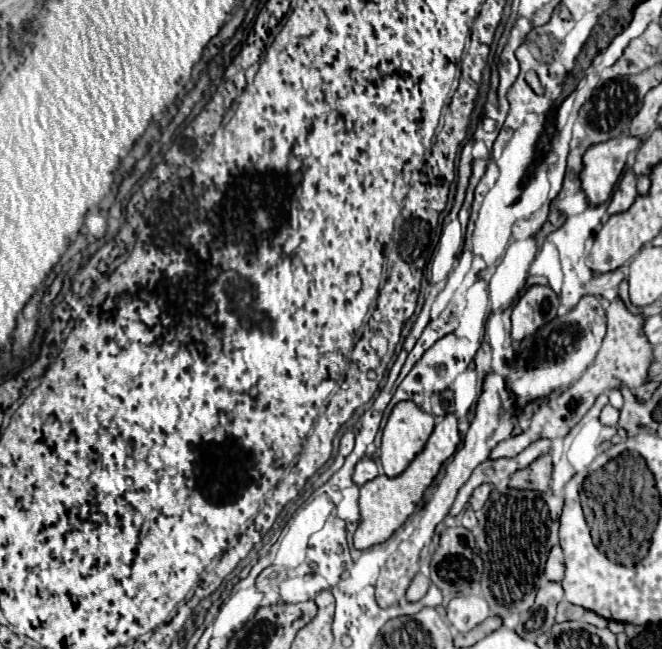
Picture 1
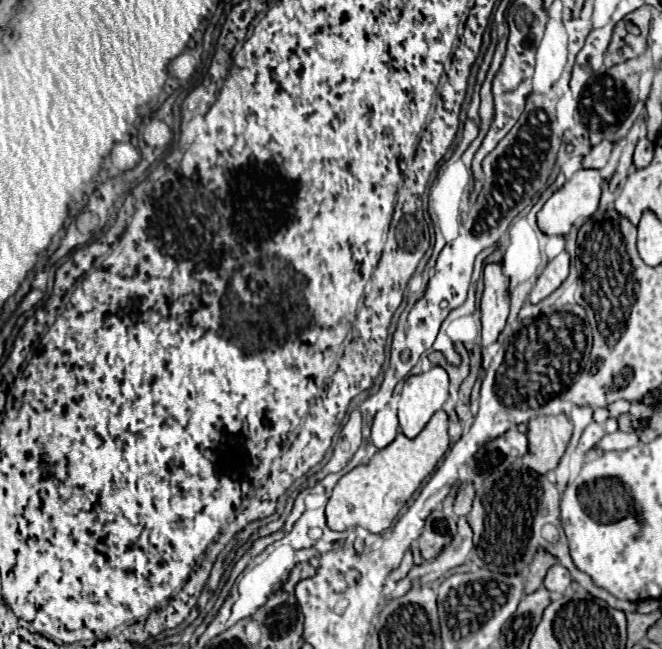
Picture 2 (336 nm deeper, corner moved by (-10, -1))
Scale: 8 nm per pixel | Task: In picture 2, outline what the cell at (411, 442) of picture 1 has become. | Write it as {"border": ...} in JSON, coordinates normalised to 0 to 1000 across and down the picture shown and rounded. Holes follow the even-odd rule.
{"border":[[[656,564],[653,570],[616,579],[610,586],[601,616],[601,650],[613,675],[628,675],[653,638],[677,616],[677,576],[671,567]]]}

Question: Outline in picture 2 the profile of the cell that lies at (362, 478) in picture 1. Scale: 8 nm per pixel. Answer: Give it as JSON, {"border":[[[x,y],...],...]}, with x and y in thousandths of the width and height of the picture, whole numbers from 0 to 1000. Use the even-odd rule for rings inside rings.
{"border":[[[583,626],[580,632],[574,632],[565,641],[565,653],[562,653],[562,684],[577,693],[580,687],[592,684],[595,675],[601,669],[601,644],[598,644],[598,632],[595,626]]]}

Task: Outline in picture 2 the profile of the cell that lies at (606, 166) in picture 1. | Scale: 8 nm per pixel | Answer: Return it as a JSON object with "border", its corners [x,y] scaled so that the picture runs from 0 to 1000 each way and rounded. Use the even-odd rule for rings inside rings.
{"border":[[[876,259],[843,296],[834,299],[834,305],[822,314],[822,320],[813,327],[813,348],[825,361],[855,361],[864,351],[864,342],[873,336],[891,336],[906,314],[909,299],[909,271],[906,262],[882,262]]]}

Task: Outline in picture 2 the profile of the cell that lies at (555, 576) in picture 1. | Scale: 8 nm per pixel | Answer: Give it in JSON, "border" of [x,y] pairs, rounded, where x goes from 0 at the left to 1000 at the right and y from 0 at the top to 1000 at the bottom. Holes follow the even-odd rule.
{"border":[[[837,869],[837,872],[828,878],[825,891],[822,891],[822,903],[825,903],[831,912],[849,912],[849,909],[855,909],[855,906],[861,903],[861,897],[864,897],[864,891],[861,891],[858,878],[855,878],[849,869]]]}

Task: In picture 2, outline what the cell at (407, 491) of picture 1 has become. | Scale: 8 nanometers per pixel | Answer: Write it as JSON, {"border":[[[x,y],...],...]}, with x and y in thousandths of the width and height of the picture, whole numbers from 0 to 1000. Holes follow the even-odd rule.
{"border":[[[662,632],[628,675],[616,678],[610,669],[601,669],[592,684],[565,700],[556,718],[541,718],[514,737],[492,780],[495,810],[502,817],[547,810],[562,823],[580,820],[583,814],[589,814],[619,764],[634,752],[637,740],[656,727],[677,687],[677,638],[671,632]]]}

